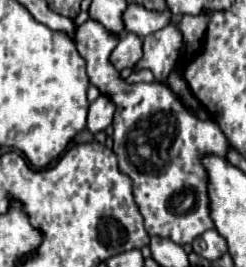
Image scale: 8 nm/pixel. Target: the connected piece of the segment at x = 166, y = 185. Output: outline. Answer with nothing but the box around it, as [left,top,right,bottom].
[75,19,229,245]

